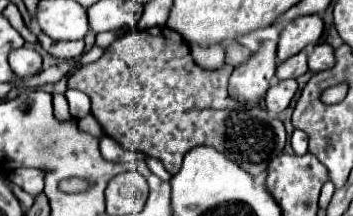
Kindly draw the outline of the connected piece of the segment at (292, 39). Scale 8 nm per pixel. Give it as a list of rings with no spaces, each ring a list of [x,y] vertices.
[[[301,16],[291,20],[279,36],[277,60],[285,62],[287,58],[295,56],[303,48],[317,44],[321,34],[323,34],[323,22],[319,16]]]

